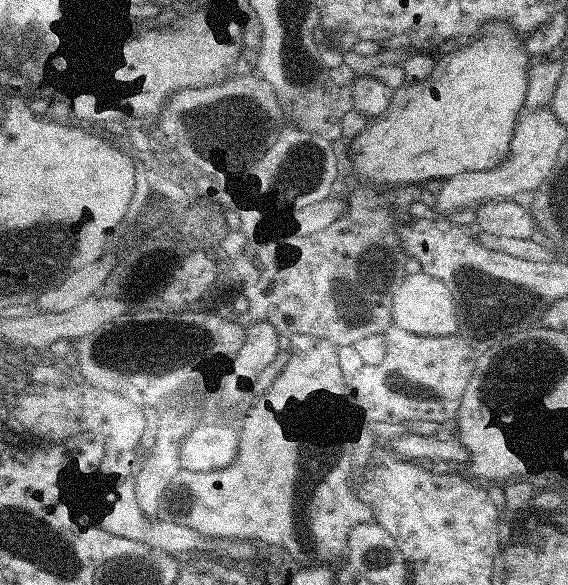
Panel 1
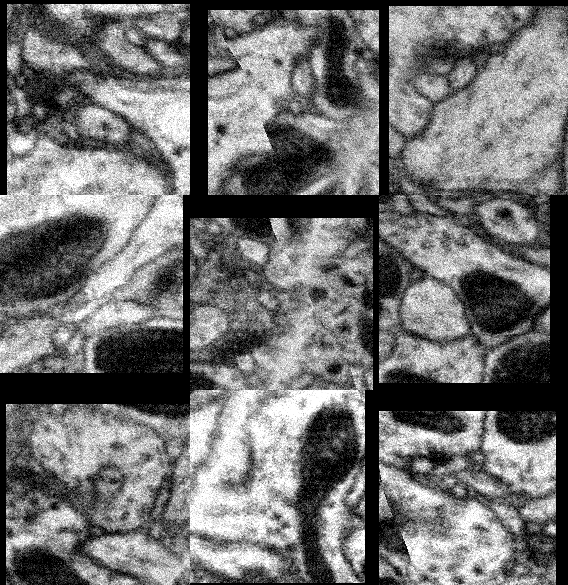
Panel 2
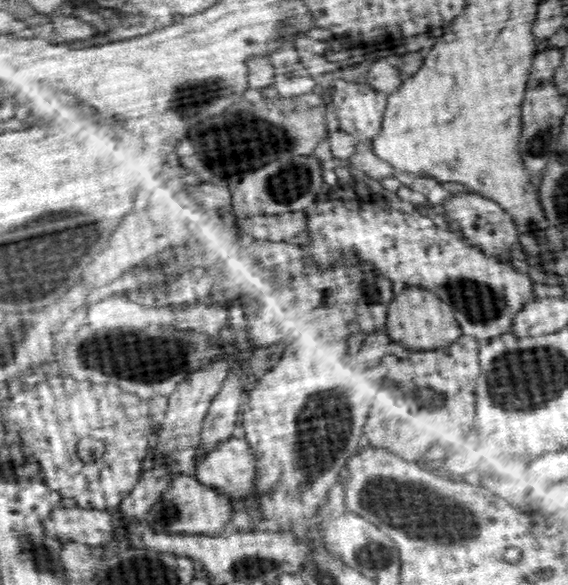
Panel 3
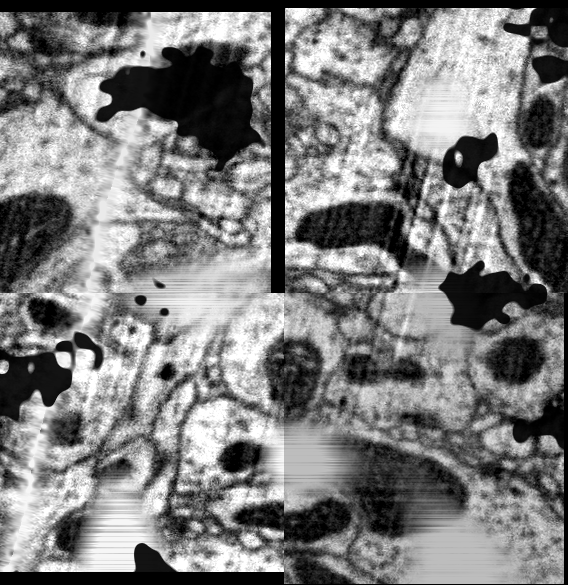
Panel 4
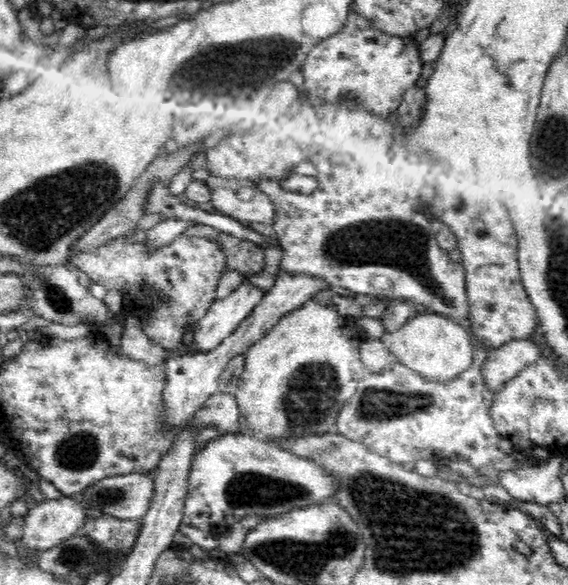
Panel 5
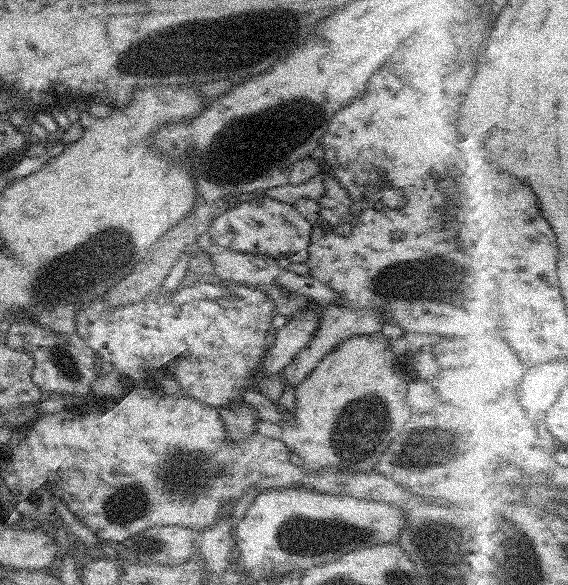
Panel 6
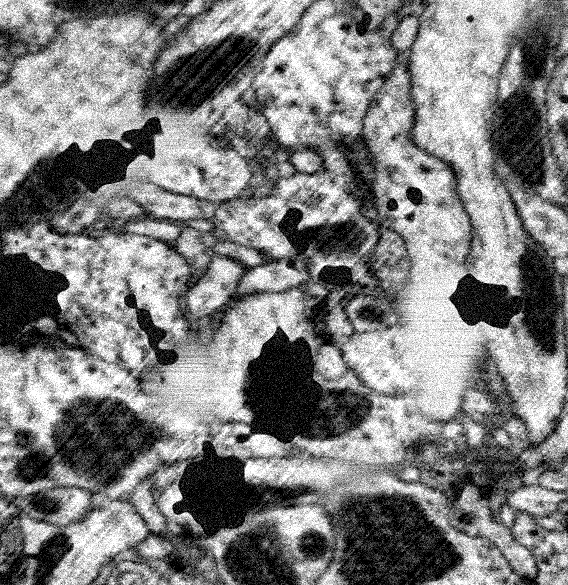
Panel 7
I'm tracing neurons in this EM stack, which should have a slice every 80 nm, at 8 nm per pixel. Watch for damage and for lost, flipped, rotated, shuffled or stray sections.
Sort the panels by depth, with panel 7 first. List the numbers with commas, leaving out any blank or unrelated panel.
7, 6, 5, 4, 3, 2, 1

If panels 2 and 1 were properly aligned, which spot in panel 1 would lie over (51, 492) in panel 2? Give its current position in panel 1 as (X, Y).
(29, 456)

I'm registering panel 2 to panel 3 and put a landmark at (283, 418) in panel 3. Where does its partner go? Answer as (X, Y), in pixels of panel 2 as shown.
(292, 426)

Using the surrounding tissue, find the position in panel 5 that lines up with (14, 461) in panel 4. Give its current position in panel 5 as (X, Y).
(27, 455)

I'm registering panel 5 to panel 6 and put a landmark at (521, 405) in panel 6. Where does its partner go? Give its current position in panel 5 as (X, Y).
(474, 394)

